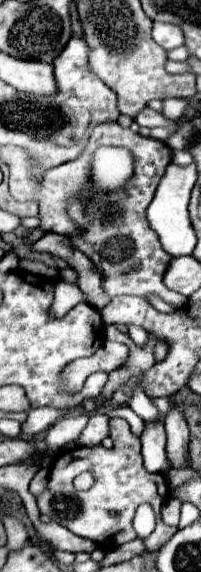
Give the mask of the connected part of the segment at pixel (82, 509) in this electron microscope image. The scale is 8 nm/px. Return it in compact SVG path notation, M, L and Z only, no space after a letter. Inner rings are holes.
M121 418L111 420L111 440L113 440L111 450L103 446L91 446L91 448L79 446L63 452L53 464L53 472L49 476L45 494L37 496L39 512L53 516L57 524L69 528L77 536L93 540L99 546L105 546L105 544L117 546L137 538L137 532L133 530L131 522L137 506L147 502L153 506L153 512L157 516L157 526L151 536L143 538L143 542L149 552L155 552L161 544L165 544L177 532L177 528L165 526L159 514L169 494L169 486L164 475L149 473L143 468L141 442L139 438L133 438L129 424L125 420ZM81 472L91 472L95 480L87 492L75 492L73 488L73 478L75 474L81 474ZM111 512L117 512L117 516L113 516Z

